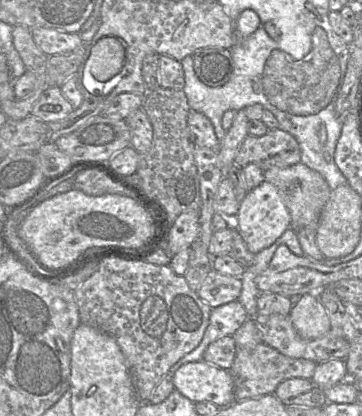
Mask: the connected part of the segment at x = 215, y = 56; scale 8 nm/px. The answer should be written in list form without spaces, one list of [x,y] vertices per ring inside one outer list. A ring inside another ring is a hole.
[[[202,48],[197,50],[192,58],[194,72],[204,84],[210,87],[219,87],[229,80],[233,70],[230,49]]]

